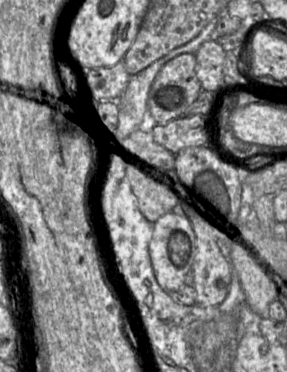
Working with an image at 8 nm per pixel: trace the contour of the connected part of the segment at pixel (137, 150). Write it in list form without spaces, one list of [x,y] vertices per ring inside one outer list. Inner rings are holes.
[[[148,108],[139,129],[133,131],[122,142],[122,149],[132,160],[142,160],[160,170],[175,168],[176,154],[155,142],[152,129],[157,125]]]

